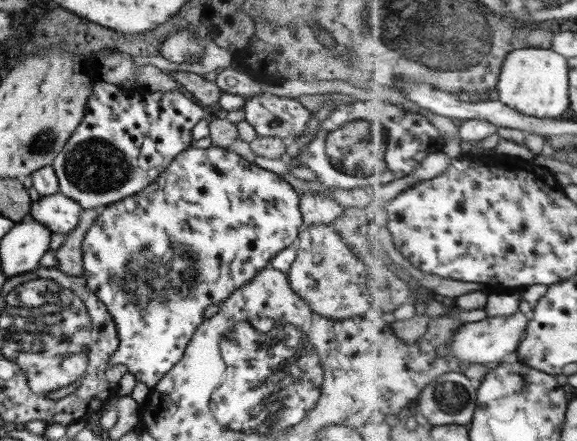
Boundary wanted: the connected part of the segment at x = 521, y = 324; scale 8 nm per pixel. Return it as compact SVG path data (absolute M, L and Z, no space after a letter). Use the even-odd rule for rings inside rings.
M522 309L512 316L494 316L480 322L466 323L462 329L453 336L450 348L453 355L464 362L476 364L492 364L497 366L506 361L513 352L518 352L520 345L527 335L528 325L532 317Z

